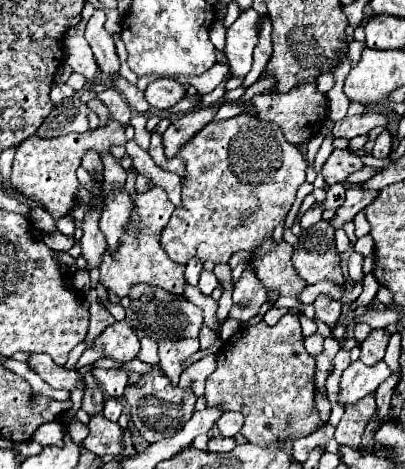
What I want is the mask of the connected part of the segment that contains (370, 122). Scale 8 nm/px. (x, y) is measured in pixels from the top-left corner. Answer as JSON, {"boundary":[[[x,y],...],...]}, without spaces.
{"boundary":[[[366,111],[362,115],[354,115],[354,117],[344,117],[340,119],[334,129],[332,135],[334,137],[346,137],[352,139],[356,135],[366,135],[370,129],[374,129],[376,125],[388,125],[388,115],[386,113],[374,113],[374,111]]]}

